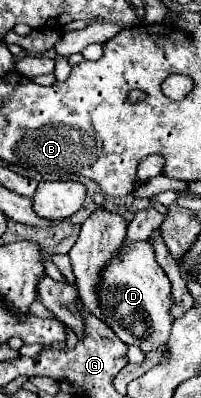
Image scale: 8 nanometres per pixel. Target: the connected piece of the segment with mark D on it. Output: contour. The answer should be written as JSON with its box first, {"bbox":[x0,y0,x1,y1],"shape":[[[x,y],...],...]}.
{"bbox":[99,242,175,352],"shape":[[[135,242],[121,260],[117,256],[111,260],[111,264],[101,274],[99,298],[107,324],[125,344],[135,344],[143,352],[167,352],[173,326],[171,308],[175,300],[171,294],[171,282],[157,264],[153,246],[149,242]]]}

